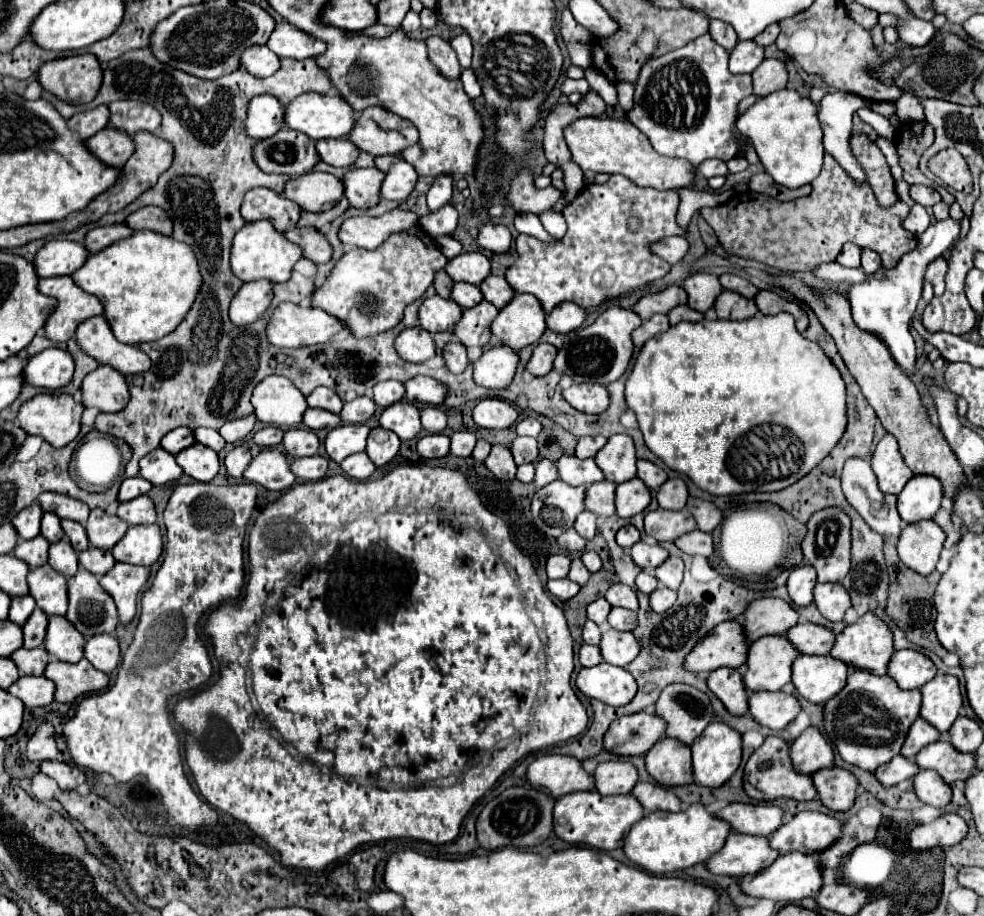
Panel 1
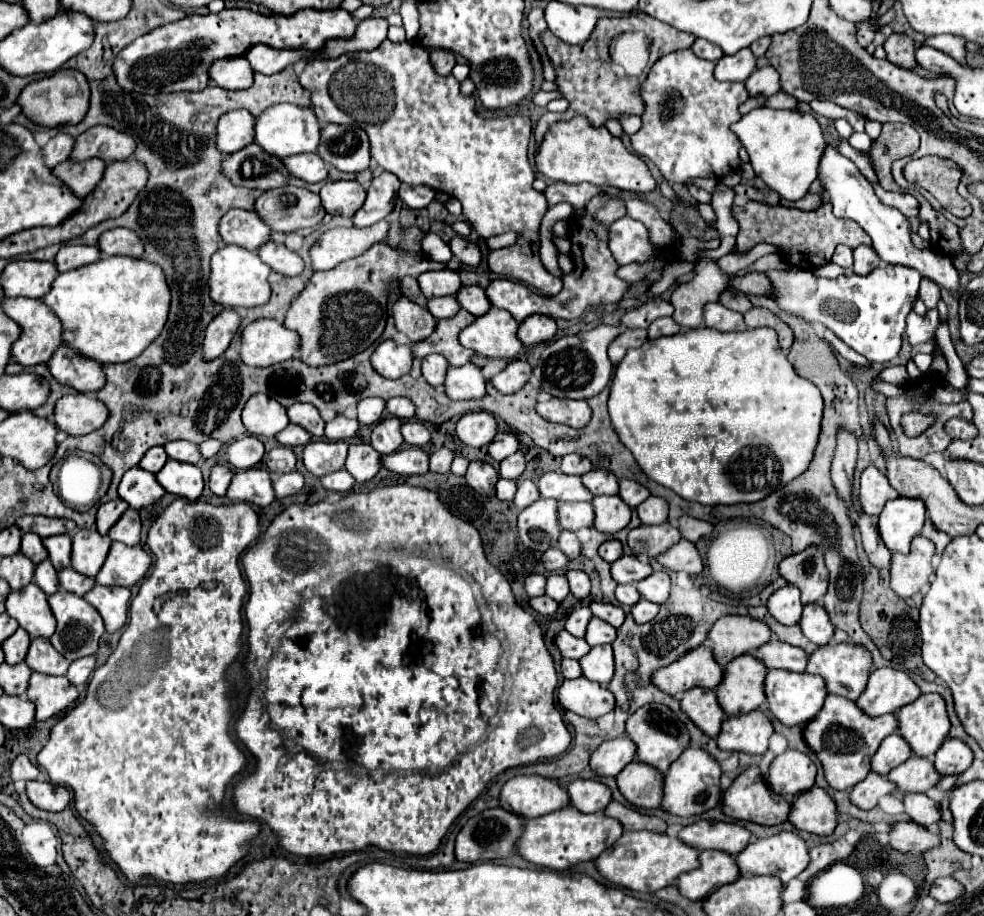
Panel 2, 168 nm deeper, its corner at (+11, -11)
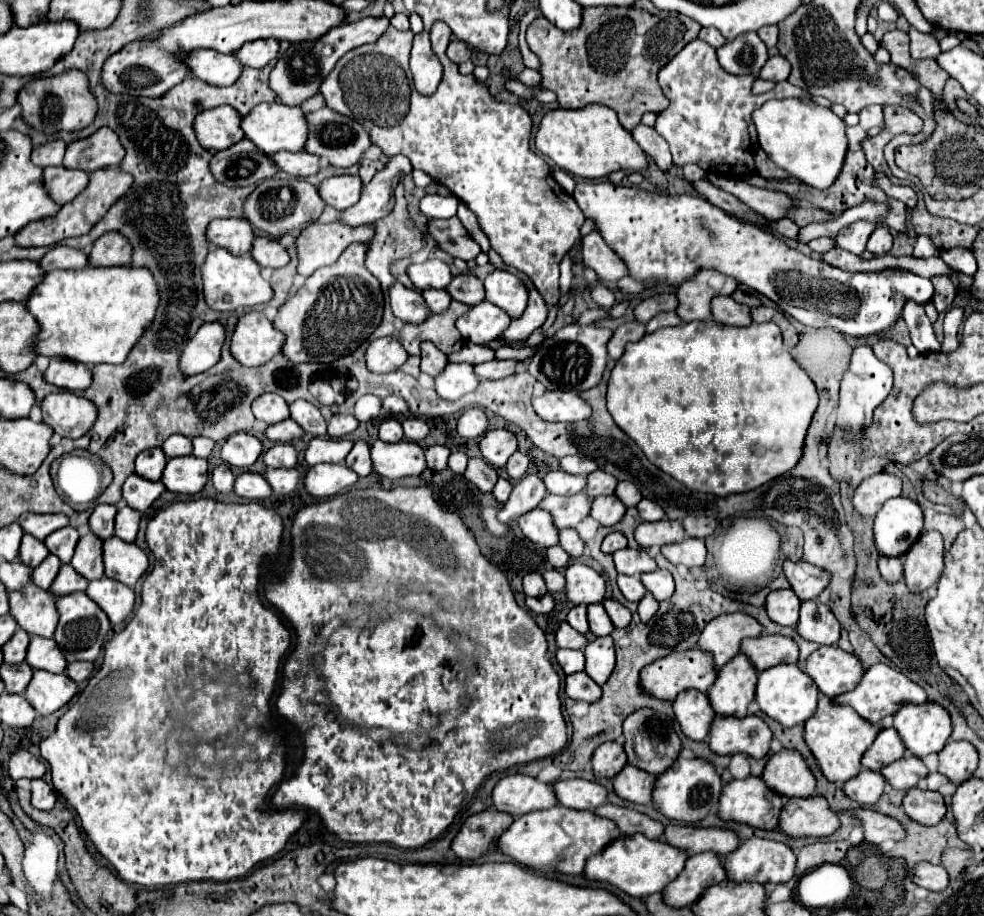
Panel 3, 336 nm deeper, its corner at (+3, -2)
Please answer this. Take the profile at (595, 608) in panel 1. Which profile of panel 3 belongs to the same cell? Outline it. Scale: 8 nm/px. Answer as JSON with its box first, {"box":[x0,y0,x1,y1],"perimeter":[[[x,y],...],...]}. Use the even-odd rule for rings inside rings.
{"box":[567,605,589,633],"perimeter":[[[577,605],[569,611],[567,615],[567,623],[573,625],[579,633],[587,633],[589,631],[589,623],[587,623],[587,607],[585,605]]]}

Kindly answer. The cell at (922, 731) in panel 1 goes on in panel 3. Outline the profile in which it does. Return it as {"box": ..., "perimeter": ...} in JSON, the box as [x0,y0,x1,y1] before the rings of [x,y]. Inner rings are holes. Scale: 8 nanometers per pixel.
{"box":[861,727,905,771],"perimeter":[[[891,727],[891,729],[883,729],[877,733],[873,745],[865,751],[861,763],[865,769],[879,771],[881,767],[901,759],[903,755],[905,755],[905,747],[901,739],[897,737],[897,731]]]}

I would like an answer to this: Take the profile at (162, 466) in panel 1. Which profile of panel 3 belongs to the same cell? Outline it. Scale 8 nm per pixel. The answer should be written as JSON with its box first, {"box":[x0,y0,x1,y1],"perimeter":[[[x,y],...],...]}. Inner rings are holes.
{"box":[123,475,163,513],"perimeter":[[[129,475],[127,481],[123,483],[123,501],[139,511],[139,513],[145,513],[151,503],[163,493],[163,483],[157,481],[157,483],[151,483],[139,475]]]}

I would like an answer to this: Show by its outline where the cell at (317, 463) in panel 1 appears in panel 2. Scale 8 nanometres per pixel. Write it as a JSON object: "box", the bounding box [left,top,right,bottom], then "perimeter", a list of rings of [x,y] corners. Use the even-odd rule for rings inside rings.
{"box":[273,472,303,498],"perimeter":[[[289,472],[273,478],[273,490],[277,498],[293,496],[303,488],[303,474],[301,472]]]}

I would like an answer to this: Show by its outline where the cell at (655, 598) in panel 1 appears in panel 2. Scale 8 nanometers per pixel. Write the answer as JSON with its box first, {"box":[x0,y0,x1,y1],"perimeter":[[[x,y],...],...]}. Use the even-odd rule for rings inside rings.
{"box":[631,598,659,624],"perimeter":[[[641,598],[641,600],[631,608],[631,614],[633,614],[633,618],[635,618],[637,624],[651,622],[651,620],[657,616],[657,612],[659,612],[659,606],[653,604],[653,602],[649,602],[649,600],[645,600],[645,598]]]}

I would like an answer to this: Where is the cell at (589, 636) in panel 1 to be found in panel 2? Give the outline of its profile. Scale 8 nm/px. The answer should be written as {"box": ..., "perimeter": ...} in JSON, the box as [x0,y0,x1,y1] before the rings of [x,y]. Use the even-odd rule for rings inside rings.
{"box":[557,630,591,660],"perimeter":[[[561,630],[559,632],[557,646],[559,646],[563,658],[577,658],[577,660],[581,660],[591,650],[591,646],[583,638],[575,638],[567,630]]]}

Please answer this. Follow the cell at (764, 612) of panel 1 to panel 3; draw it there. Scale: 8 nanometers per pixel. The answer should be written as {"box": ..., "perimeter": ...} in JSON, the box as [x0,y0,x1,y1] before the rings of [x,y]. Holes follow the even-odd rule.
{"box":[699,613,763,669],"perimeter":[[[745,613],[719,615],[703,629],[699,637],[699,649],[709,653],[713,657],[715,669],[719,669],[739,653],[741,639],[759,637],[761,629],[763,627],[757,623],[757,619]]]}

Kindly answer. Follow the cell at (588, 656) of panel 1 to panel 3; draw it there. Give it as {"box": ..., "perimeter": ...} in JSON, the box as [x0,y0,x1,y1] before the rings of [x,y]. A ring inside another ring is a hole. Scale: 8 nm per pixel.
{"box":[555,649,585,675],"perimeter":[[[557,649],[555,661],[561,665],[561,669],[565,671],[565,675],[571,675],[571,673],[577,673],[577,671],[585,669],[583,651],[575,651],[575,649]]]}

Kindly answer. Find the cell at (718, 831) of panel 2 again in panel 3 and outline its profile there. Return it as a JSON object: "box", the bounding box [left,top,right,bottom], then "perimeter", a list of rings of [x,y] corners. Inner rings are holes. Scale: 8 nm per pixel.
{"box":[663,825,739,857],"perimeter":[[[667,825],[663,831],[663,839],[683,849],[689,857],[705,851],[713,851],[719,857],[735,851],[739,839],[729,829],[703,829],[703,827],[687,827],[687,825]]]}

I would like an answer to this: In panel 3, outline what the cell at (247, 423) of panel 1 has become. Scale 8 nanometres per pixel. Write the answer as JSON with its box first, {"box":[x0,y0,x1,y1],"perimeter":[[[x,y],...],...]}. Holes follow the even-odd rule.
{"box":[191,437,213,457],"perimeter":[[[193,437],[191,439],[191,443],[193,443],[193,455],[197,455],[197,457],[209,457],[209,453],[211,453],[211,449],[213,449],[213,441],[211,439],[207,439],[207,437]]]}

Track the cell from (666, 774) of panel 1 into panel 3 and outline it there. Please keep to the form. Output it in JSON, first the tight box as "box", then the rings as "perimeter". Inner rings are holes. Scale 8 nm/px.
{"box":[613,765,655,803],"perimeter":[[[625,765],[623,771],[613,779],[615,793],[631,803],[651,803],[653,785],[655,775],[647,775],[647,771],[641,771],[633,765]]]}

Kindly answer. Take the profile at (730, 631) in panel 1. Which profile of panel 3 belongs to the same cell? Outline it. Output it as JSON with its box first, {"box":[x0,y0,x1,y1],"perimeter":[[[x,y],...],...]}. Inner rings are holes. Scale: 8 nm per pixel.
{"box":[641,647,717,701],"perimeter":[[[695,647],[689,651],[681,651],[681,653],[673,653],[663,659],[657,659],[649,667],[645,667],[645,671],[641,671],[641,689],[649,691],[649,695],[655,695],[657,699],[673,701],[685,689],[697,689],[701,693],[707,693],[707,689],[715,681],[715,675],[717,671],[713,667],[713,659],[705,651],[699,651]]]}

